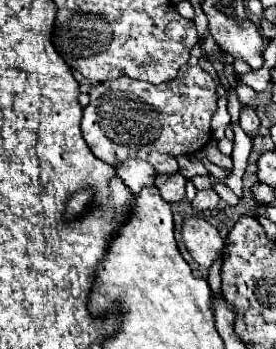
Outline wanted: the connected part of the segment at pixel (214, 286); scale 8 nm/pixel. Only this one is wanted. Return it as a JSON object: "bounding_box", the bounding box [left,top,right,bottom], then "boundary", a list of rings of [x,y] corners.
{"bounding_box":[207,260,223,299],"boundary":[[[221,260],[215,261],[215,265],[209,269],[209,277],[207,277],[209,287],[211,287],[211,291],[213,291],[213,295],[215,295],[217,299],[223,297],[223,293],[221,293],[221,266]]]}

